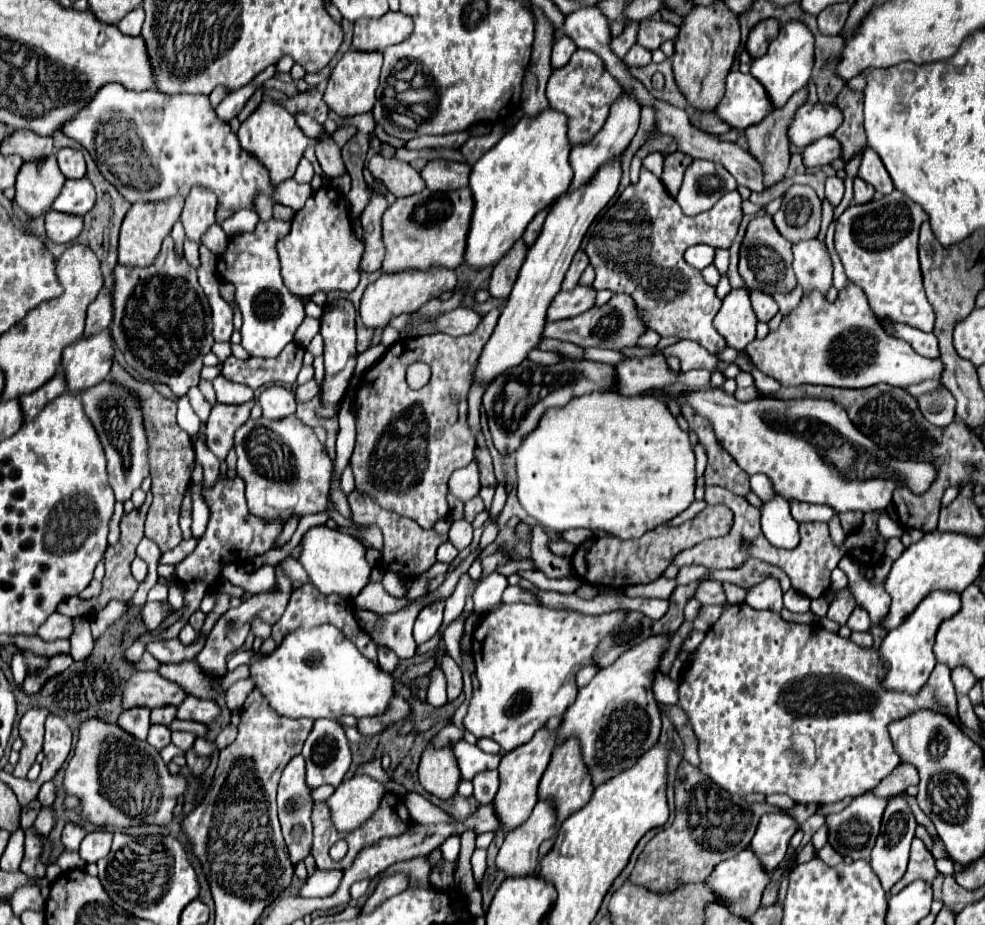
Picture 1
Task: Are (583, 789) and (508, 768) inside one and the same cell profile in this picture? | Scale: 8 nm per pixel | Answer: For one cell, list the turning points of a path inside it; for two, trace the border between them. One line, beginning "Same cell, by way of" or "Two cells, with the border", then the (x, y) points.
Two cells, with the border (539, 800), (539, 783), (541, 782), (543, 773), (545, 773), (547, 767), (549, 766), (553, 751), (555, 750), (555, 747), (558, 746), (558, 742)

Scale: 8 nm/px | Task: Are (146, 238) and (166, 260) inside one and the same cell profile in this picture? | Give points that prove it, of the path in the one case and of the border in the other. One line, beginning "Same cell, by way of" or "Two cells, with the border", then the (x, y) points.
Two cells, with the border (118, 264), (126, 265), (127, 267), (148, 267), (157, 258), (157, 255), (160, 253), (163, 241), (169, 236)

